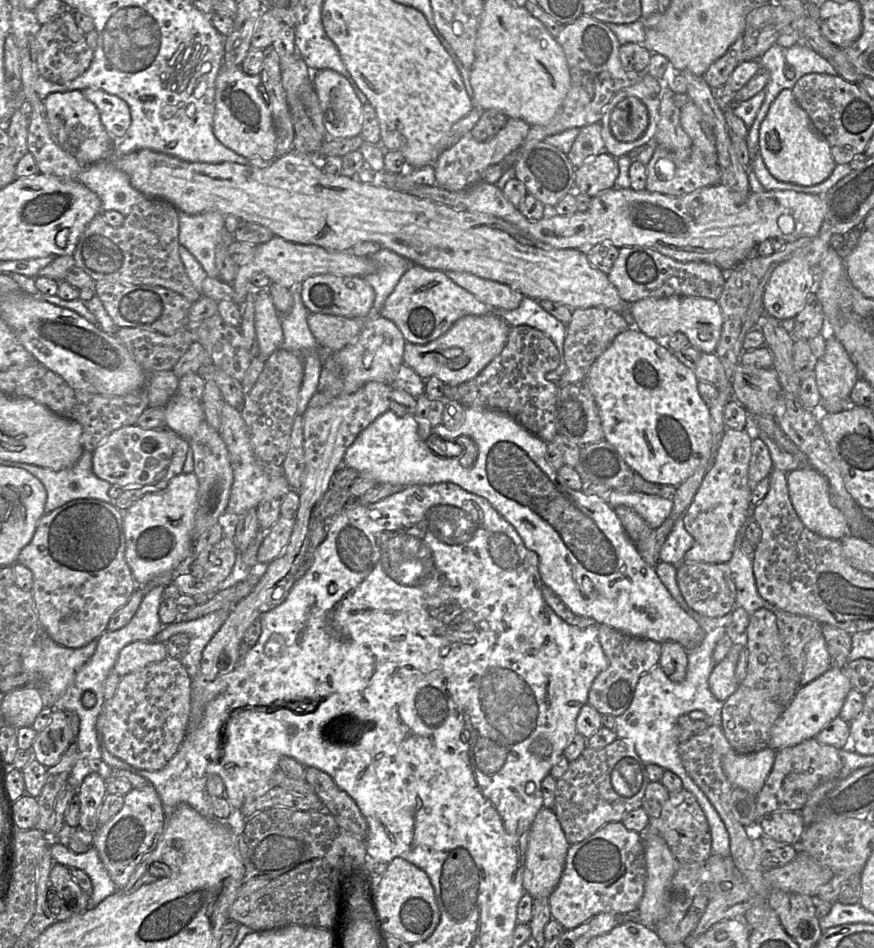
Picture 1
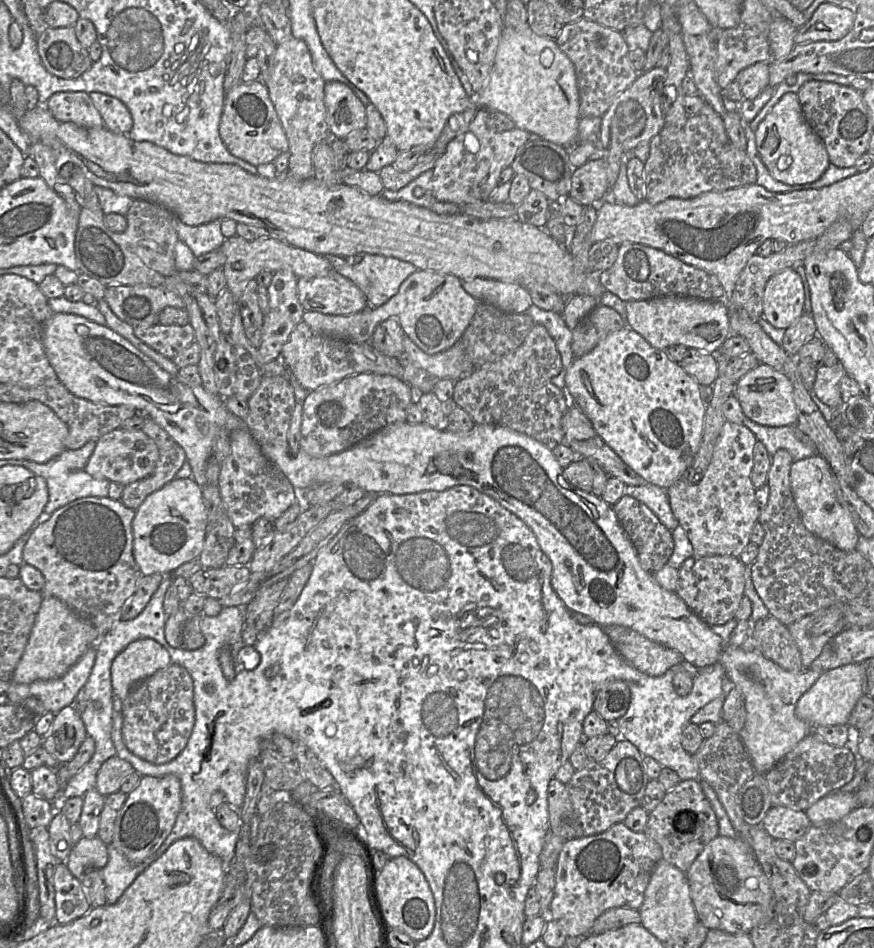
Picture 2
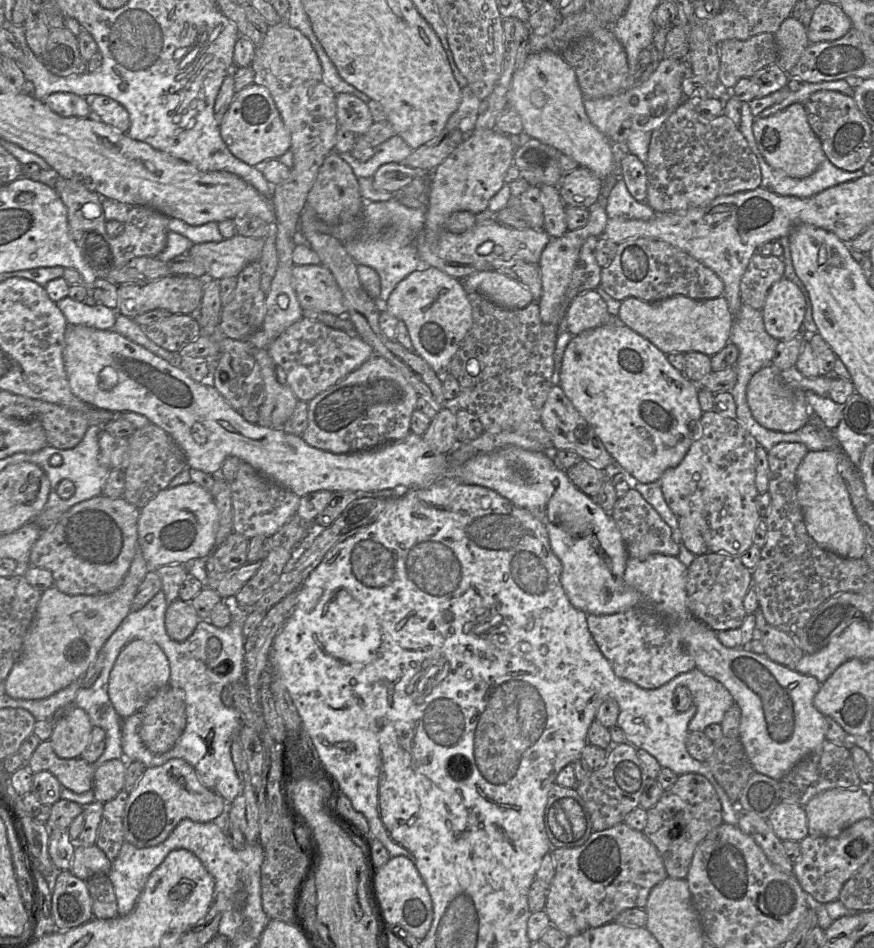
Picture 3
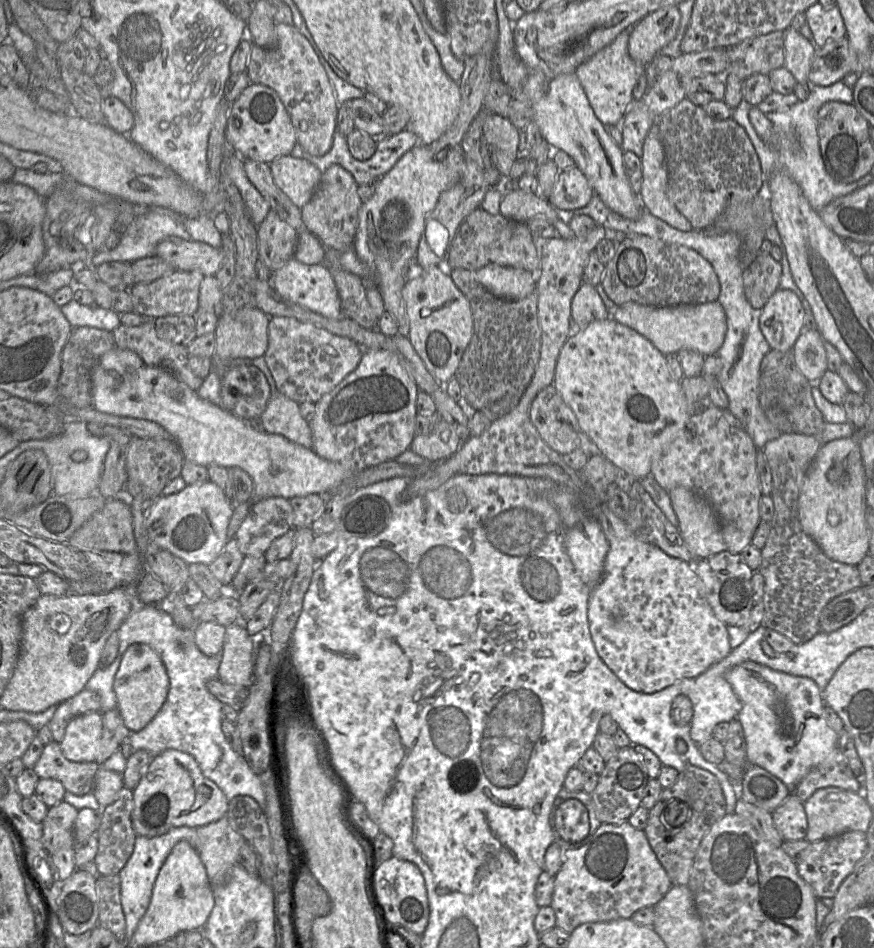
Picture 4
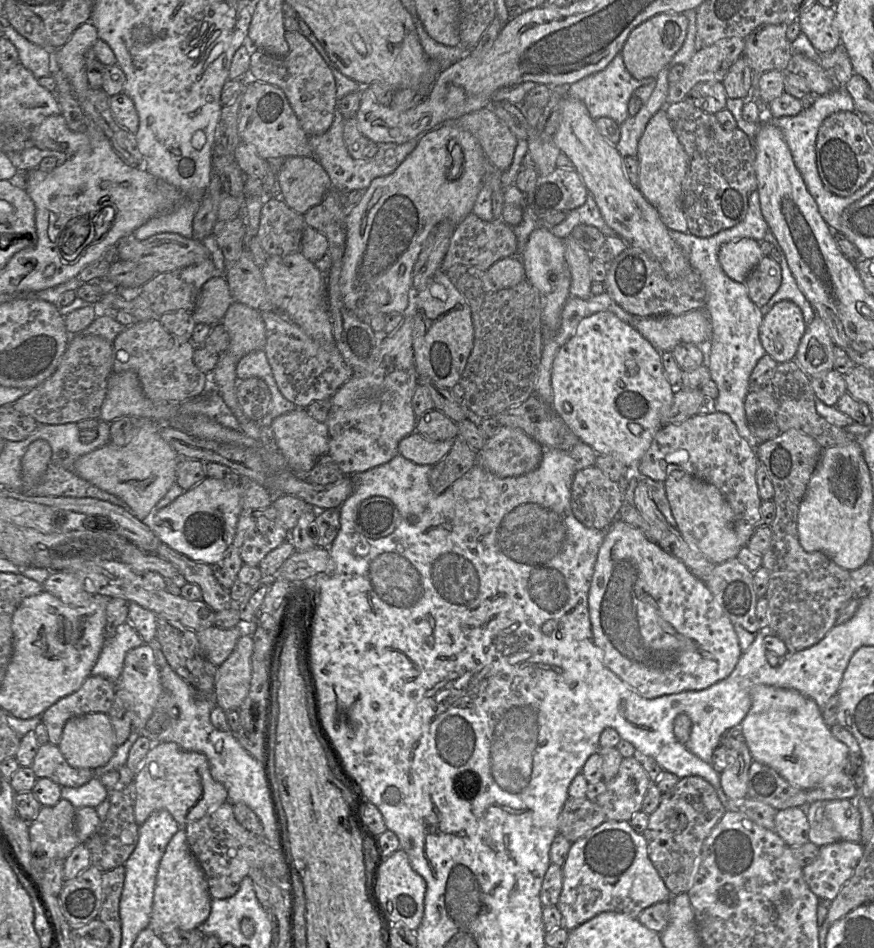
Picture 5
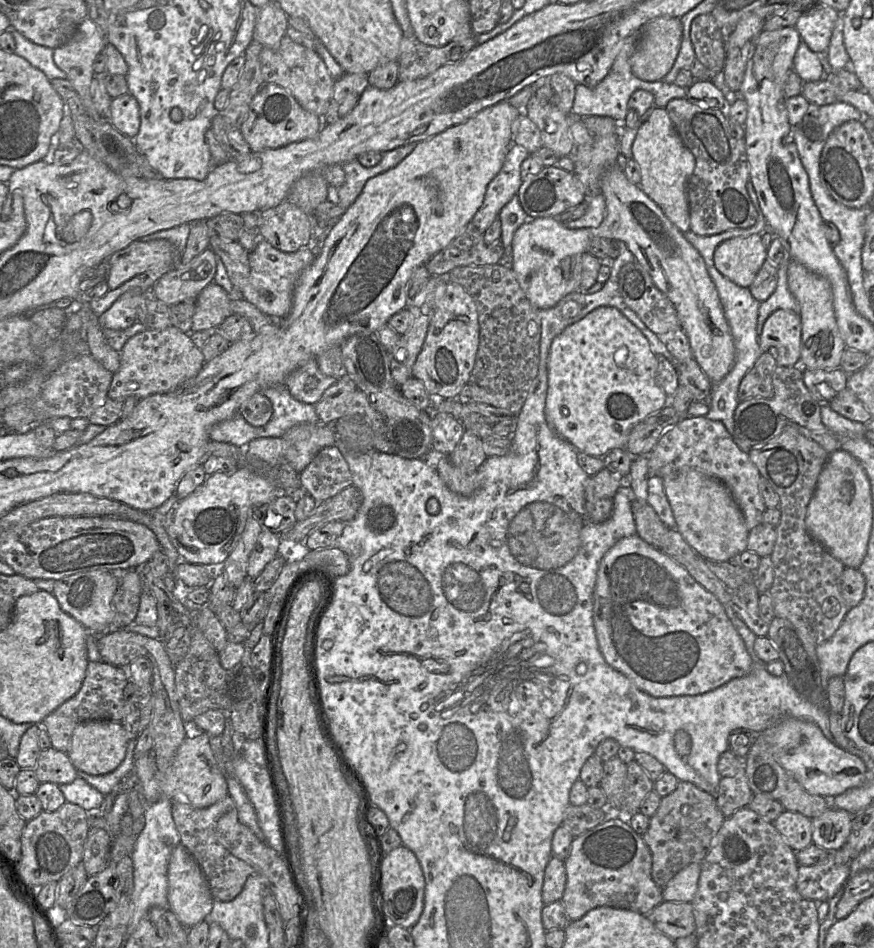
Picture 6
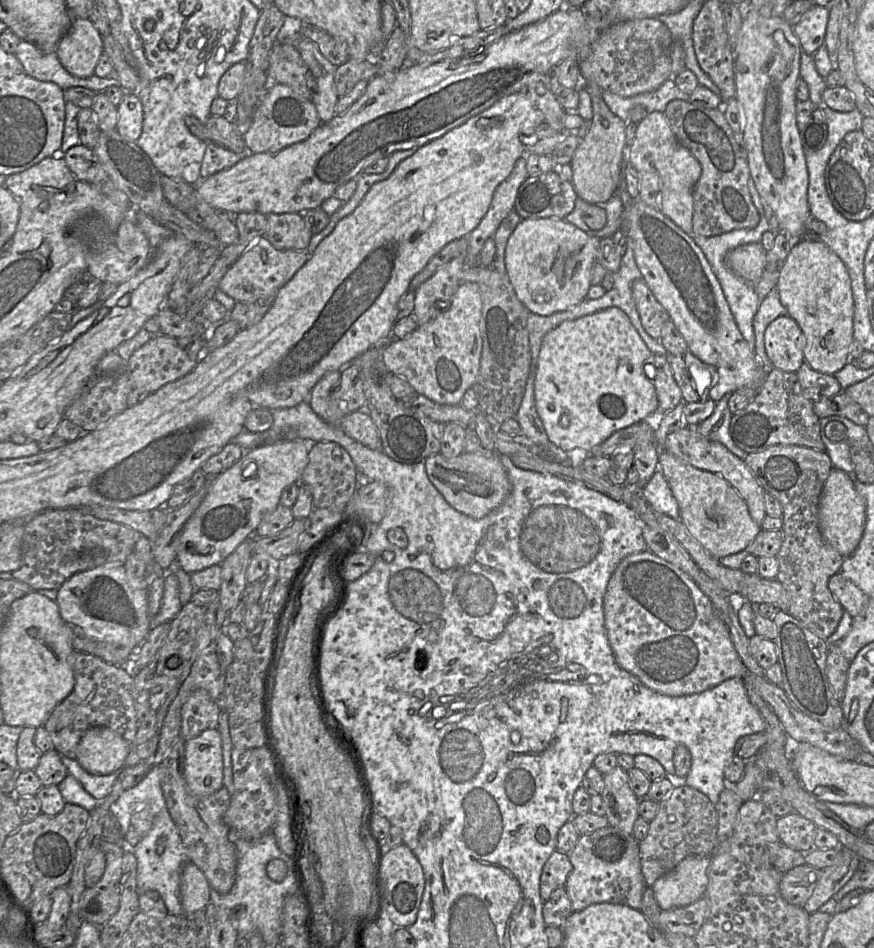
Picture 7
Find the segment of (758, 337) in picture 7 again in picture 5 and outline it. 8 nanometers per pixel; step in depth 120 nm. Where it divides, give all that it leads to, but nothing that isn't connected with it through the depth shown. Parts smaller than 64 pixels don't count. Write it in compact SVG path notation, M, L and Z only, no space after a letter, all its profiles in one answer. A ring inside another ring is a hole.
M769 228L766 231L764 240L772 244L779 251L779 265L781 267L782 279L781 285L776 291L776 293L772 296L772 298L765 306L760 308L763 316L767 314L776 303L782 300L789 300L795 303L801 309L804 322L806 323L806 325L808 325L815 317L814 309L799 289L797 282L788 266L785 254Z

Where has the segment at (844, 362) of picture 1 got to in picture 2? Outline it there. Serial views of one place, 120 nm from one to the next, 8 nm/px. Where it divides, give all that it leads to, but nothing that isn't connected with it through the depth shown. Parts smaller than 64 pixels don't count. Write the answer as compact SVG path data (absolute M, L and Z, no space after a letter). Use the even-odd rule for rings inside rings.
M839 362L834 366L822 366L816 371L816 379L812 392L827 406L832 409L840 409L843 401L839 391L839 383L846 372Z

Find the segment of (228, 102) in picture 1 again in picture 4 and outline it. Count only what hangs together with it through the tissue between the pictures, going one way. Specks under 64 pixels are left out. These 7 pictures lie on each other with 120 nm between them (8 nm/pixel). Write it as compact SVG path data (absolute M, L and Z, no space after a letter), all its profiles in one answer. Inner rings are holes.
M250 83L231 104L225 138L243 159L267 164L290 155L297 145L294 127L277 93L256 83Z

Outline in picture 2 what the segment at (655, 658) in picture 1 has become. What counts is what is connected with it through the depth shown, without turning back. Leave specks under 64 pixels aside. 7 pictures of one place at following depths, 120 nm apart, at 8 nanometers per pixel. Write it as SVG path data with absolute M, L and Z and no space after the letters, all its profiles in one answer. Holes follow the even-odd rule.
M612 680L597 692L593 710L606 722L623 716L630 704L630 689L622 680Z

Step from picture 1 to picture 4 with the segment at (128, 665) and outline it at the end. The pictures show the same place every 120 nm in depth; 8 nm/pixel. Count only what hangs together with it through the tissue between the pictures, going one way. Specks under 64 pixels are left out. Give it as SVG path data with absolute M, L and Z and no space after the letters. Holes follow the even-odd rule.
M144 643L129 645L115 675L113 688L117 709L131 732L139 732L152 721L167 698L169 686L167 671L159 654Z

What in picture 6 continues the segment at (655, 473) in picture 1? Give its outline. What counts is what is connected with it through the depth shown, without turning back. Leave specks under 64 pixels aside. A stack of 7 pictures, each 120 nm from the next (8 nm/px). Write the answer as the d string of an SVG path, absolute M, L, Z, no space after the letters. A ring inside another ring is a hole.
M600 306L595 308L579 321L567 326L551 343L547 364L545 404L545 415L549 427L557 435L574 445L579 451L588 455L605 456L612 449L626 449L629 433L633 426L648 415L667 405L667 398L670 398L659 385L659 381L657 380L657 369L658 362L656 355L651 351L647 339L632 322L630 322L616 307Z

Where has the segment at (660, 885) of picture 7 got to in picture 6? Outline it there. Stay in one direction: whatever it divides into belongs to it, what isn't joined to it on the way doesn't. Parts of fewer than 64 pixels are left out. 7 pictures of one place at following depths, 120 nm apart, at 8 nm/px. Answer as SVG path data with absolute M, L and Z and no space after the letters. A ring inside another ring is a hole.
M691 863L676 873L662 888L663 901L691 902L697 892L701 863Z

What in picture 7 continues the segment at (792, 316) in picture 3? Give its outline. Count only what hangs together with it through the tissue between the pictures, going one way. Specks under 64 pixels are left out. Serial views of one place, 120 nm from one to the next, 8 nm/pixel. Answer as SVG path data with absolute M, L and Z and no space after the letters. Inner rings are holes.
M789 315L774 319L764 333L766 355L774 368L797 372L804 362L804 334Z

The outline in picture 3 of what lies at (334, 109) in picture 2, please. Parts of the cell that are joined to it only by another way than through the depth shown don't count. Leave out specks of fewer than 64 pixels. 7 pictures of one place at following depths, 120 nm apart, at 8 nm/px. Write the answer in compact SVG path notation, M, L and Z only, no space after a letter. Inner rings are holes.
M347 93L336 95L336 117L340 127L356 135L363 135L373 124L368 105Z

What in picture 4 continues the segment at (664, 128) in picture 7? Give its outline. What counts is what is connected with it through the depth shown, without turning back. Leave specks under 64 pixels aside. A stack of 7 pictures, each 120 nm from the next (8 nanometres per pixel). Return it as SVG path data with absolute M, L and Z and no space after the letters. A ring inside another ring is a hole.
M658 118L651 126L643 145L640 201L653 216L680 231L691 231L691 223L670 202L667 195L668 171L660 140Z

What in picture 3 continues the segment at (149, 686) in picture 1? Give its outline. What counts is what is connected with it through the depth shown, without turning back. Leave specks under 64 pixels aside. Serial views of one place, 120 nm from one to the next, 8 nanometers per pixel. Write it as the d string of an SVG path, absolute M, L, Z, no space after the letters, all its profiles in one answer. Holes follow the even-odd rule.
M167 685L160 689L141 710L143 719L139 736L143 744L155 755L171 750L186 727L185 693L181 688Z

